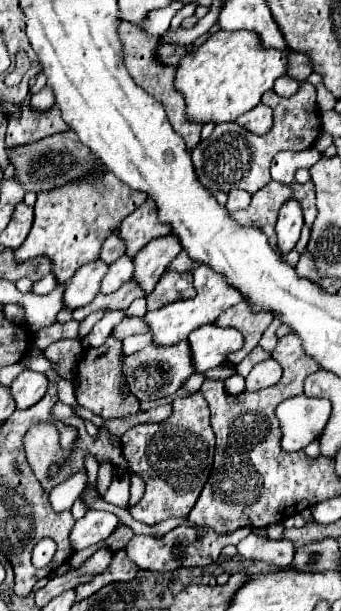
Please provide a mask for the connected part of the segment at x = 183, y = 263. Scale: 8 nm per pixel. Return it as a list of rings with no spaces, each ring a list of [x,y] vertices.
[[[179,253],[177,259],[169,265],[169,269],[177,269],[179,273],[185,273],[185,271],[193,269],[193,261],[189,261],[189,257],[185,257],[185,253]]]

